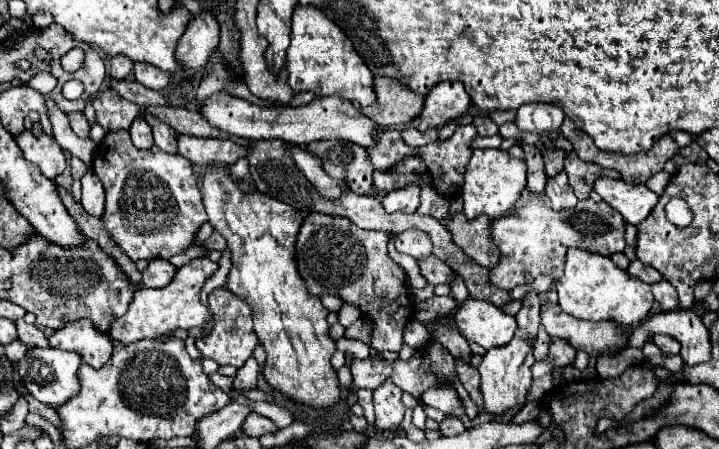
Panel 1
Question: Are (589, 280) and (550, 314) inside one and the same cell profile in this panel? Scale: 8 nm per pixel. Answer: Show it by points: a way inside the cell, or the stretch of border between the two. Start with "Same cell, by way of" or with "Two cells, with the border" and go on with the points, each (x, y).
Two cells, with the border (558, 305), (565, 314), (582, 321), (613, 321), (618, 327), (626, 326), (633, 328)

